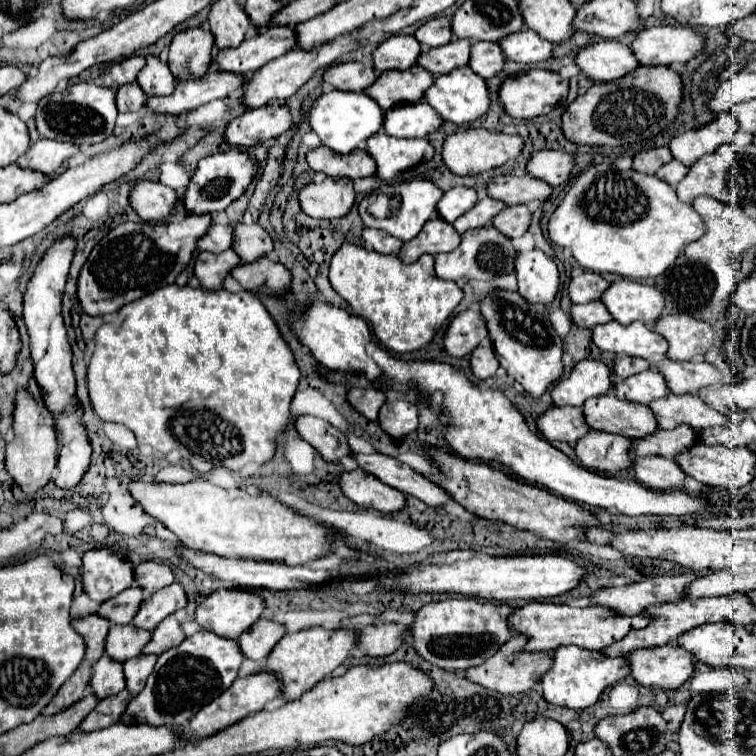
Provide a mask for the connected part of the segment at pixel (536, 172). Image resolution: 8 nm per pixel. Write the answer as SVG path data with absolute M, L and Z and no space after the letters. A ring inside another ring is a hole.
M540 150L528 162L528 172L550 186L562 186L570 180L574 156L560 150Z

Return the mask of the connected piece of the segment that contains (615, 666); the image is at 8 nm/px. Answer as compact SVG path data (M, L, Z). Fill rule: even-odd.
M560 646L552 654L552 666L548 672L544 672L544 676L540 676L538 688L542 690L544 700L550 704L566 708L588 708L608 686L624 680L626 676L630 676L626 658L608 658L600 652L584 650L578 646Z

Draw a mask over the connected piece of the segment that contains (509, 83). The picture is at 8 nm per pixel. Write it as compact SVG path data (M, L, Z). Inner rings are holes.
M532 68L526 74L510 76L500 86L500 100L504 102L504 108L512 118L536 118L542 114L550 114L560 102L564 102L568 96L568 80L560 78L560 74L550 70Z

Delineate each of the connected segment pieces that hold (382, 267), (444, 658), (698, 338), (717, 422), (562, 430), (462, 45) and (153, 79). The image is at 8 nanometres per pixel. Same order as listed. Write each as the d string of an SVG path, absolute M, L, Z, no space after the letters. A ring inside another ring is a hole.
M342 244L334 254L330 262L330 282L350 304L352 312L370 322L380 344L396 354L414 352L426 346L464 298L456 282L436 276L434 256L430 254L414 264L404 264L398 256L382 256L354 244Z
M448 598L424 604L416 614L408 630L412 646L430 664L438 668L460 672L472 666L484 664L510 636L516 632L506 624L506 616L512 612L508 604L496 606L492 602L478 602L474 598Z
M666 314L654 324L654 330L668 340L670 350L666 356L670 360L688 362L704 356L714 346L712 326L686 314Z
M666 396L662 400L656 400L650 404L654 410L654 416L658 420L660 428L672 430L680 424L688 424L694 430L704 430L712 426L724 426L724 424L738 424L740 416L724 416L716 410L712 410L706 402L702 402L698 396Z
M556 406L538 418L538 430L548 440L576 444L590 432L582 406Z
M452 40L450 44L430 48L430 50L422 52L422 56L418 58L418 64L424 66L434 76L448 74L454 68L460 68L460 66L468 64L470 46L472 46L470 40Z
M146 56L146 66L138 74L138 84L146 96L166 96L174 90L174 76L160 58Z

